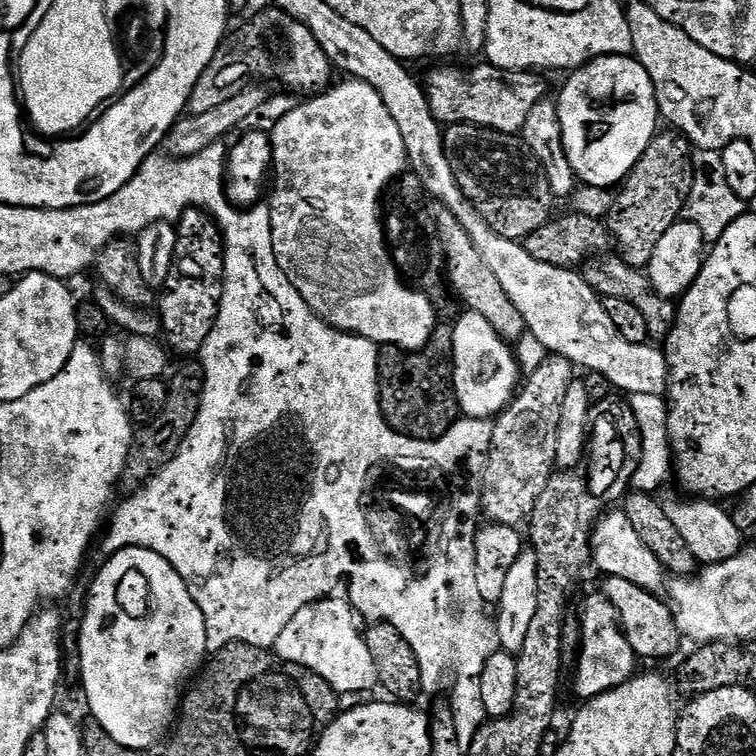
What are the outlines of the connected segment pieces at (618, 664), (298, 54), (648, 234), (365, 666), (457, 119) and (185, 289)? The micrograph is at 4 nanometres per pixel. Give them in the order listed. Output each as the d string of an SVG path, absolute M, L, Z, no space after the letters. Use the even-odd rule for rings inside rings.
M602 594L592 596L584 604L584 613L579 613L581 626L581 644L575 657L576 681L572 688L581 696L581 701L587 702L608 692L611 688L622 686L627 680L637 675L638 657L630 646L624 629L620 627L620 618L614 606Z
M271 6L265 8L265 12L258 13L253 18L252 25L245 30L244 41L241 42L236 56L228 56L225 60L223 58L213 60L211 68L205 72L202 78L198 78L198 82L188 99L187 111L191 115L206 114L206 110L214 110L214 106L234 98L241 92L242 86L247 85L251 81L248 80L251 76L256 79L253 80L256 82L264 82L260 80L277 80L278 83L285 84L286 87L293 88L296 92L308 92L304 94L312 94L317 90L327 89L333 83L332 74L334 74L334 67L332 61L324 53L318 38L314 36L311 30L302 22L295 20L290 14L283 12L281 8L273 8Z
M676 130L668 131L672 132L661 131L655 136L632 173L619 185L615 193L616 201L606 219L615 251L632 268L647 269L650 258L654 258L658 241L664 237L666 230L670 230L670 226L674 226L683 217L687 196L694 186L694 149L687 136Z
M325 598L315 600L296 609L293 616L289 616L282 634L278 634L278 642L274 645L274 651L286 662L294 662L298 666L306 666L306 670L314 670L323 680L338 694L344 692L368 692L379 685L378 670L374 670L374 658L370 658L368 642L362 628L356 625L358 616L347 599Z
M481 62L473 72L459 72L456 68L436 68L428 76L426 91L430 110L441 125L476 124L507 136L523 133L530 110L549 95L548 88L539 71L515 72L495 68L493 64Z
M187 208L182 213L176 224L176 235L176 249L170 278L166 278L164 287L158 296L158 304L160 300L158 315L162 336L167 347L175 355L177 352L180 356L195 357L200 347L206 342L206 338L210 338L210 330L214 326L216 315L220 313L220 299L224 293L224 237L221 225L213 220L210 213L200 208Z

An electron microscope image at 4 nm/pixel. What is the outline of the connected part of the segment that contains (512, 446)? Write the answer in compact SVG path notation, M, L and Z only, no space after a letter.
M548 354L545 361L526 376L512 403L495 417L480 496L483 515L488 515L491 523L523 525L546 490L556 468L558 426L566 390L570 390L574 382L572 372L574 366L569 360Z

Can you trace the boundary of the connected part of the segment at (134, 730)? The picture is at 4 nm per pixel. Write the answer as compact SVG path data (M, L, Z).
M124 548L107 558L109 560L101 566L96 581L88 588L80 631L79 683L84 684L91 719L97 720L118 746L134 750L152 748L169 735L182 697L209 655L206 618L202 618L198 602L194 602L178 570L174 570L166 558L154 554L154 550Z

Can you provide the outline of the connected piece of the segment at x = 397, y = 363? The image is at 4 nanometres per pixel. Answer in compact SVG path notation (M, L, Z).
M441 323L438 328L438 340L444 345L436 348L435 339L428 340L424 348L417 352L405 352L395 346L380 348L380 365L378 366L378 378L380 379L380 409L390 427L412 436L416 440L436 440L440 436L447 436L453 431L452 423L461 419L460 403L456 397L456 387L452 377L452 330L451 323Z

